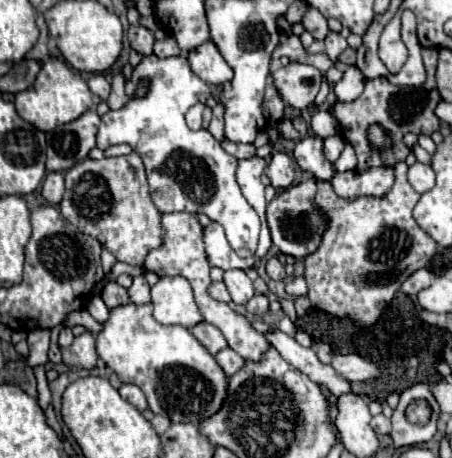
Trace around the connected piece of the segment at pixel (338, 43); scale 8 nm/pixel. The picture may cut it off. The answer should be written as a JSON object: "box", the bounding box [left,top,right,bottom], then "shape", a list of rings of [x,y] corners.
{"box":[326,33,348,67],"shape":[[[330,33],[328,37],[326,37],[326,55],[334,61],[334,65],[336,67],[342,67],[342,63],[338,63],[338,55],[344,51],[348,47],[348,43],[346,43],[346,39],[340,35],[340,33]]]}

